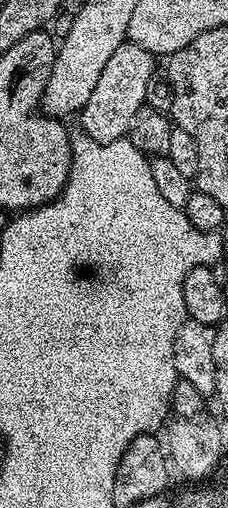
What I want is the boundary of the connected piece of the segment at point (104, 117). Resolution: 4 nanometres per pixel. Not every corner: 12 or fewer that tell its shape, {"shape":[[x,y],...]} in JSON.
{"shape":[[132,43],[111,55],[79,125],[122,140],[146,104],[154,54]]}

